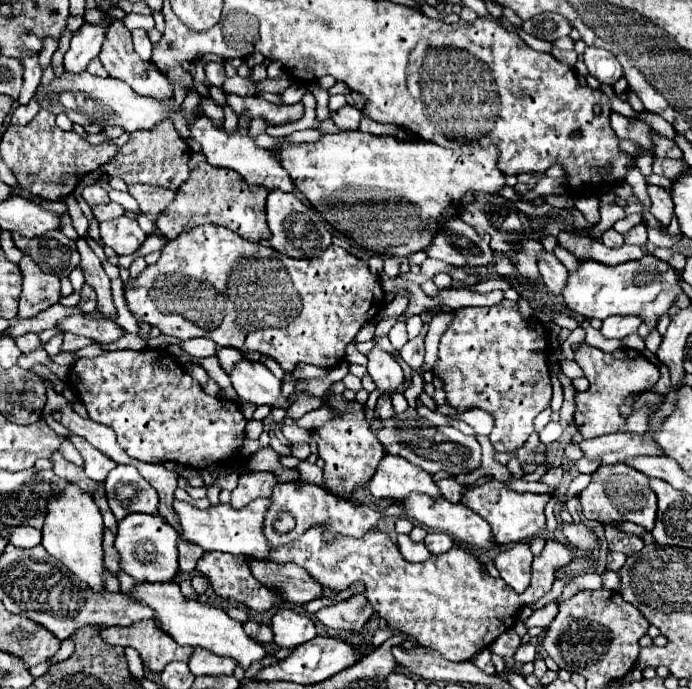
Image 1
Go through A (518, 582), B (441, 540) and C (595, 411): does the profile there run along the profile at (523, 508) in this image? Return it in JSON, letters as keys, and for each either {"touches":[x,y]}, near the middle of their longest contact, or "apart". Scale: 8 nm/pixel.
{"A":{"touches":[519,542]},"B":"apart","C":"apart"}

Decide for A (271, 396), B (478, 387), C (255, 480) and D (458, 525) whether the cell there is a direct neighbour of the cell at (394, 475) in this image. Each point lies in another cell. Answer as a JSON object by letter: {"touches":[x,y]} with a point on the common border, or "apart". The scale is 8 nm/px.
{"A":"apart","B":"apart","C":"apart","D":{"touches":[411,493]}}

